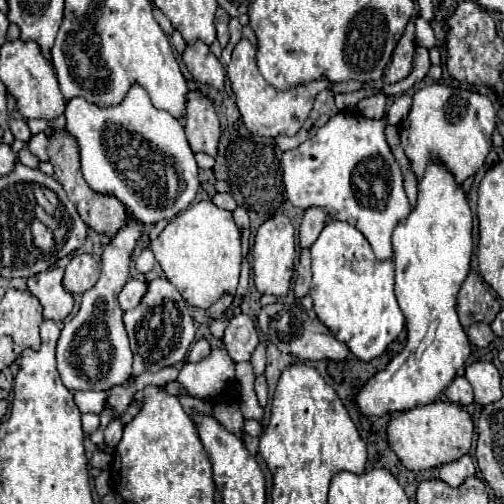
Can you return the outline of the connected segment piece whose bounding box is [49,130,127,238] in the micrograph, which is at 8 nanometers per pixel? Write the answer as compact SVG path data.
M53 130L51 142L49 142L49 158L55 168L55 178L65 188L69 200L77 206L77 212L83 218L83 222L89 228L93 228L97 234L105 234L107 238L113 238L113 234L117 234L117 230L121 230L121 226L125 226L125 222L127 222L125 206L115 196L101 196L87 186L87 182L79 170L79 148L77 148L75 138L69 136L65 130Z

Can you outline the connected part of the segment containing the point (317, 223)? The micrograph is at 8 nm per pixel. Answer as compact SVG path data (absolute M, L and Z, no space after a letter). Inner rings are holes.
M321 208L305 210L305 216L303 216L303 222L299 228L299 246L303 246L303 248L313 246L313 242L317 240L317 236L321 234L321 230L325 226L325 220L327 220L327 216L323 214Z

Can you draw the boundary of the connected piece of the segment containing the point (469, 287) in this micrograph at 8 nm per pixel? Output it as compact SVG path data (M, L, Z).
M469 272L467 280L463 282L457 294L457 316L463 328L469 328L477 322L493 322L499 314L501 302L495 294L485 288L483 278L477 272Z

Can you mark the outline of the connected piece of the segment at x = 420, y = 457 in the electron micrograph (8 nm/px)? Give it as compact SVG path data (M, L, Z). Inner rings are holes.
M441 400L401 412L387 426L389 444L403 462L403 466L409 470L427 470L461 458L471 450L473 434L475 424L471 414L455 402L441 402Z

